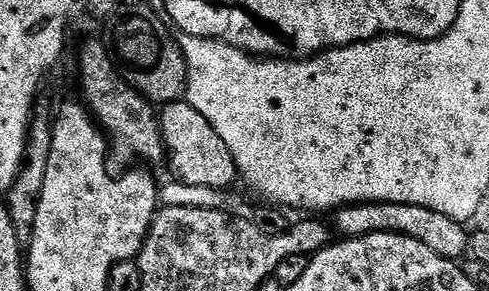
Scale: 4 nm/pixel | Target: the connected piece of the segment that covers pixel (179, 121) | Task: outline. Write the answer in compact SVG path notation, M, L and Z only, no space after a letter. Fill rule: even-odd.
M188 100L172 101L164 106L159 113L161 130L165 139L167 165L173 168L172 176L183 183L191 183L191 187L215 187L226 191L232 190L233 184L238 184L239 172L237 163L227 143L219 139L215 127L195 111Z

